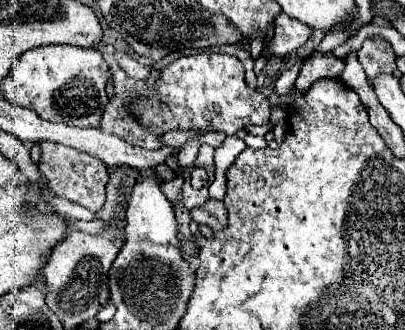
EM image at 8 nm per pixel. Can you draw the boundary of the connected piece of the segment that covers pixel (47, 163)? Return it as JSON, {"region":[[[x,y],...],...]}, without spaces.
{"region":[[[52,141],[40,143],[40,149],[42,149],[42,157],[38,161],[38,171],[48,179],[48,187],[58,197],[64,197],[72,203],[78,203],[98,213],[106,201],[106,183],[108,183],[106,165],[88,153],[82,153],[82,151],[76,151],[74,147],[66,147]]]}

